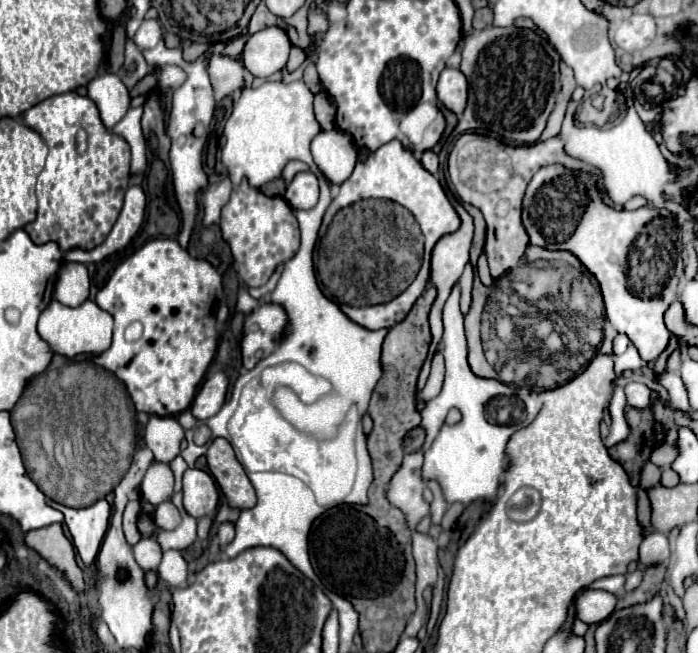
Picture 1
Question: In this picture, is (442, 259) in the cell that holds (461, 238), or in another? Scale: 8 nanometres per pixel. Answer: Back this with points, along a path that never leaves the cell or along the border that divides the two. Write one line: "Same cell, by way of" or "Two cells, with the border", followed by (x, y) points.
Same cell, by way of (454, 250)

